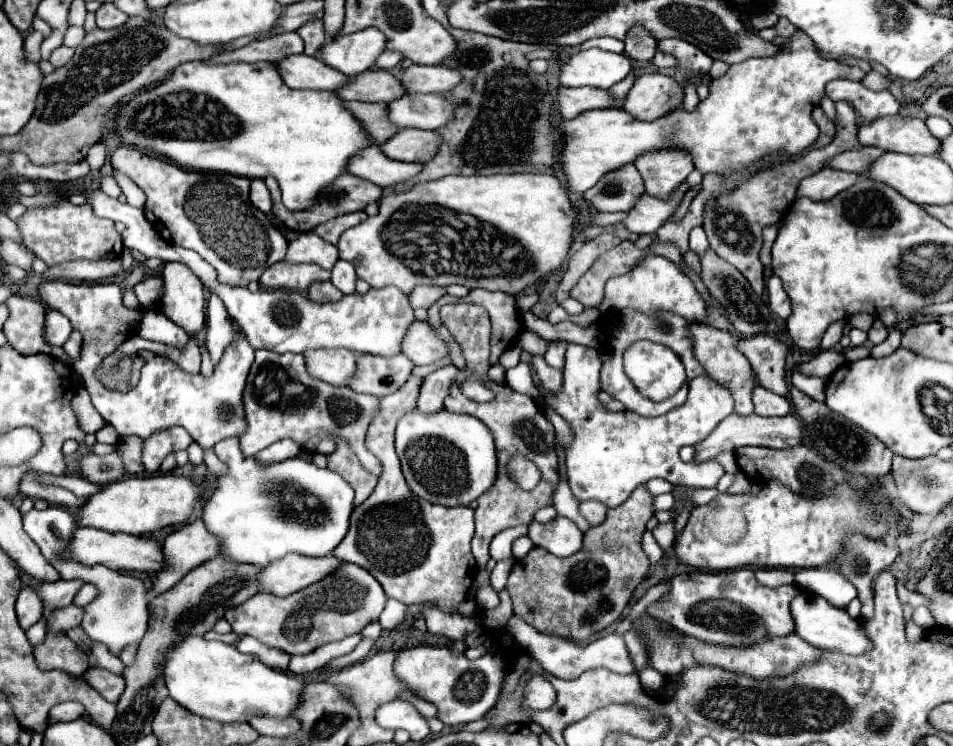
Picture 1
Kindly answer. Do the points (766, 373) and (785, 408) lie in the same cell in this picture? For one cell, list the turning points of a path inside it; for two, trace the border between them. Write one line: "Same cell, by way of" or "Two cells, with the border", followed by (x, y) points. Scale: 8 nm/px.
Two cells, with the border (757, 384), (761, 385), (763, 388), (766, 388), (767, 390), (770, 390), (771, 392), (774, 392), (775, 394), (778, 394), (779, 396), (786, 397)

